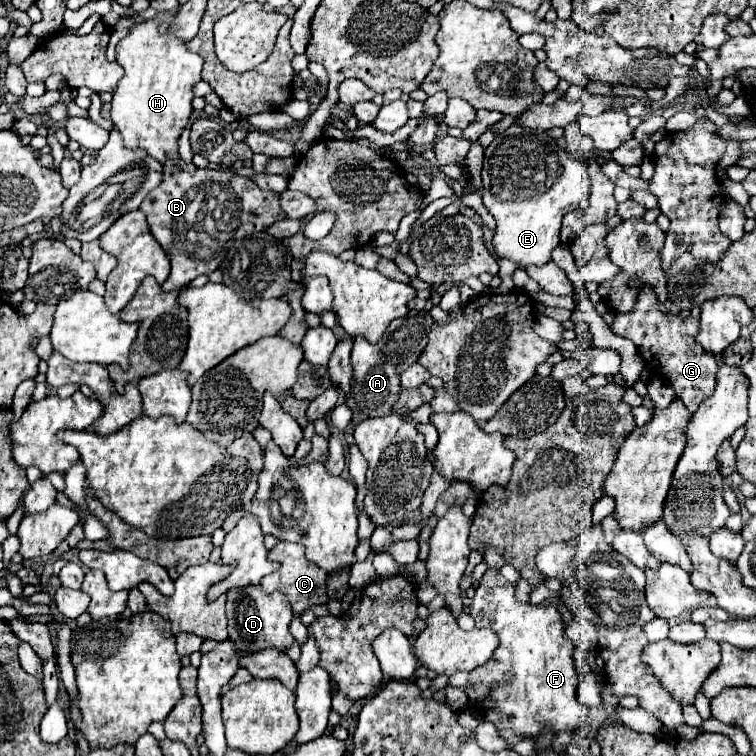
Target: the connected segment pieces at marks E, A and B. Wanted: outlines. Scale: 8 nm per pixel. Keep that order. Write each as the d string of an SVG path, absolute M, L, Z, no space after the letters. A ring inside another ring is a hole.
M510 126L504 134L496 136L492 144L484 150L484 164L482 164L482 200L488 212L496 220L494 230L494 252L500 258L512 260L518 268L526 266L544 266L550 262L552 250L560 244L560 226L564 214L576 208L588 208L588 194L590 194L590 176L586 164L582 160L574 160L568 156L566 150L558 148L556 140L548 136L548 132L530 132L530 128ZM512 190L544 190L532 198L514 198Z
M410 310L408 316L396 318L382 334L382 340L378 340L376 344L370 344L362 336L354 338L354 348L352 348L354 378L352 378L350 394L356 402L356 410L360 414L364 414L364 418L378 418L378 416L386 416L392 412L394 404L398 402L400 390L402 390L400 374L418 362L420 354L424 352L424 348L428 344L428 332L430 332L432 324L434 324L434 320L430 314Z
M168 160L164 178L142 202L152 236L164 248L172 262L172 272L162 284L164 292L186 288L196 276L214 272L226 258L230 240L262 232L270 224L286 218L276 192L260 190L250 178L232 172L196 168L184 160Z

